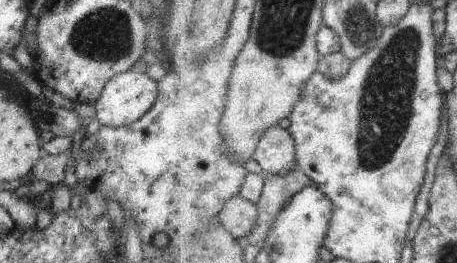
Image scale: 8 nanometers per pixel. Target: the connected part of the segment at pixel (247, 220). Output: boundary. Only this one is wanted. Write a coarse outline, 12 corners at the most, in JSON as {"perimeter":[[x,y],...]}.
{"perimeter":[[239,195],[218,219],[241,240],[254,230],[258,205]]}

